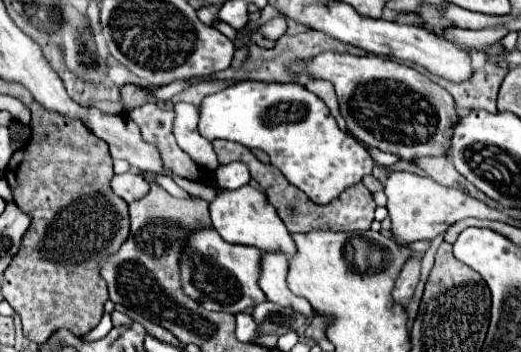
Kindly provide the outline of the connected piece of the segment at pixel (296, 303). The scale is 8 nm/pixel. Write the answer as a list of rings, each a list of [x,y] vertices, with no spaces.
[[[282,251],[262,253],[258,285],[264,291],[268,301],[284,305],[284,307],[292,307],[294,311],[300,311],[302,315],[310,317],[312,305],[304,297],[294,295],[286,287],[286,261],[288,261],[288,257]]]

